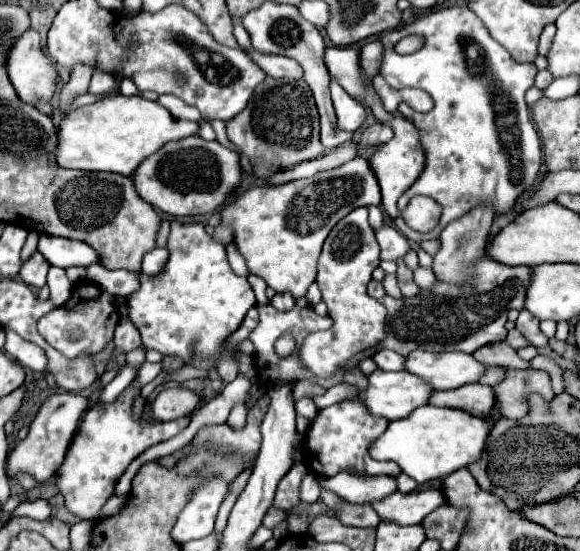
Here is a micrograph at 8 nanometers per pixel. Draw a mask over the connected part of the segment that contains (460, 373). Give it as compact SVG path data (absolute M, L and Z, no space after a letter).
M415 351L405 357L405 371L423 377L433 389L457 389L459 385L475 383L485 365L467 353L423 353Z

